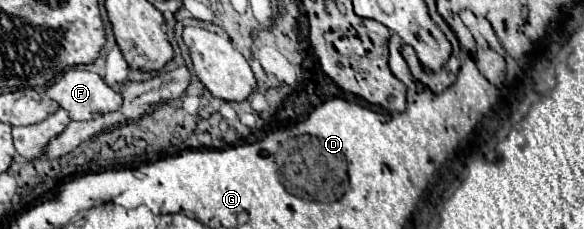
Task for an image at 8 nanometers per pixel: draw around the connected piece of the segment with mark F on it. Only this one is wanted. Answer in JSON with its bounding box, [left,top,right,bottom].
[46,69,122,119]

